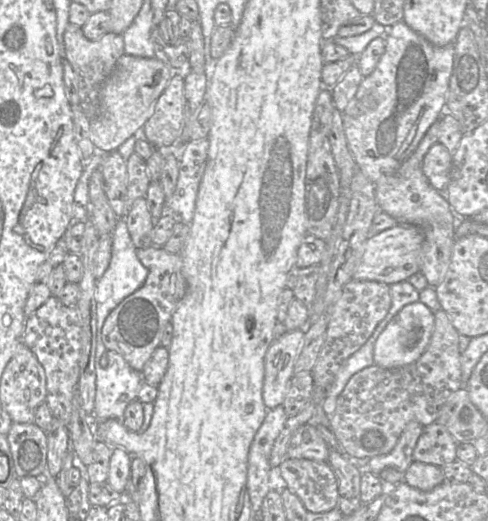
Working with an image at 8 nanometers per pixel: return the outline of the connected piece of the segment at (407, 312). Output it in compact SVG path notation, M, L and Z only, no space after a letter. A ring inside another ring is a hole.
M421 301L404 306L387 324L374 345L374 365L392 369L417 361L426 350L434 329L434 314Z

